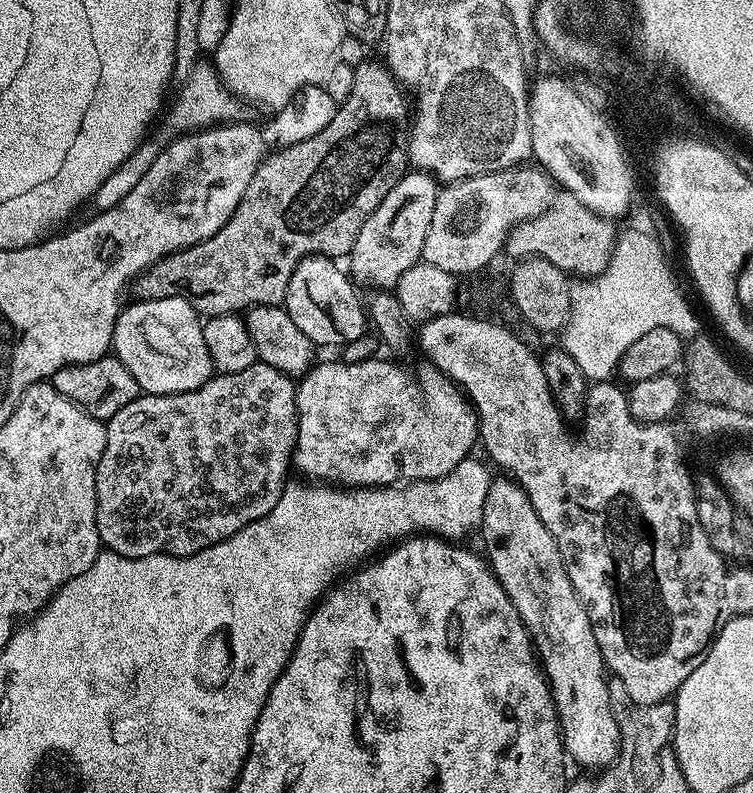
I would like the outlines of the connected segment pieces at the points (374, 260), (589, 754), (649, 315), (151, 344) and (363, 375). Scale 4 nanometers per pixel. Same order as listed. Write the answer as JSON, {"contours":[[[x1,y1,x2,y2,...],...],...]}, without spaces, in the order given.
{"contours":[[[409,170,404,177,382,198,378,210,362,222,358,238,354,242,346,264,357,285,372,284,376,290,395,289,396,283,410,270,410,266,421,263,426,242,426,230,430,230,430,218,434,218,434,202,438,181,430,172]],[[493,479,486,496,484,523,478,529,479,535,484,535,483,551,528,628,556,703,567,759,584,768,606,769,620,753,620,731,598,638,594,638,590,618,570,582,570,574,566,574,554,534,542,526,538,510,530,506,530,498,519,482,503,479]],[[623,231,606,270,570,287,570,312,560,342,589,381,609,379,619,369,622,354,649,330,670,329,686,342,701,335,700,322,668,266,661,241,649,234]],[[158,298,157,300,136,300,132,305,121,307,120,316,116,319,112,335,111,351,117,360,134,374,141,393,149,396,178,394,198,390,214,375,210,350,206,350,206,338,201,317,182,298]],[[332,360,329,364,320,364,320,362,313,363,312,367,304,373,303,376,299,377,298,383,296,384,296,421,298,422,298,434,296,435,296,450,292,454,292,462,295,468,295,471,300,471,301,477,307,478,312,482,327,482,332,486,347,486,350,488,378,488,381,486,396,486,404,482,411,482,413,480,440,480,444,476,448,476,452,471,458,466,458,462,469,459,473,455,472,447,477,447,478,437,480,435,480,420,476,417,476,409,472,407,472,403,468,401,468,397,452,383,452,379,449,376,445,376,443,372,439,370,427,370,420,376,420,392,424,395,424,400,416,400,416,396,412,391,415,390,416,384,412,380,408,380,404,384,404,380,400,377,400,372,396,368,392,368,392,364,388,360,352,360,347,364,344,360]]]}

